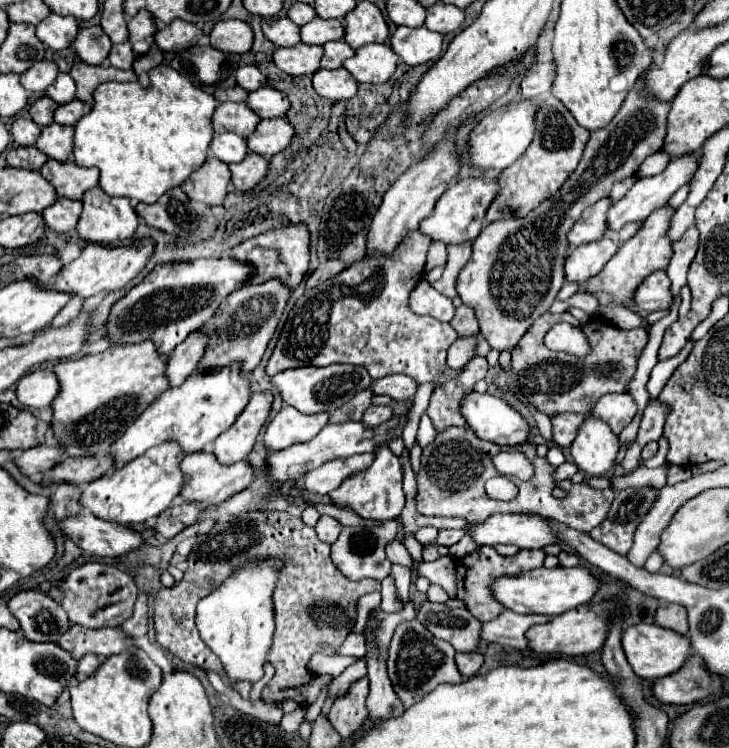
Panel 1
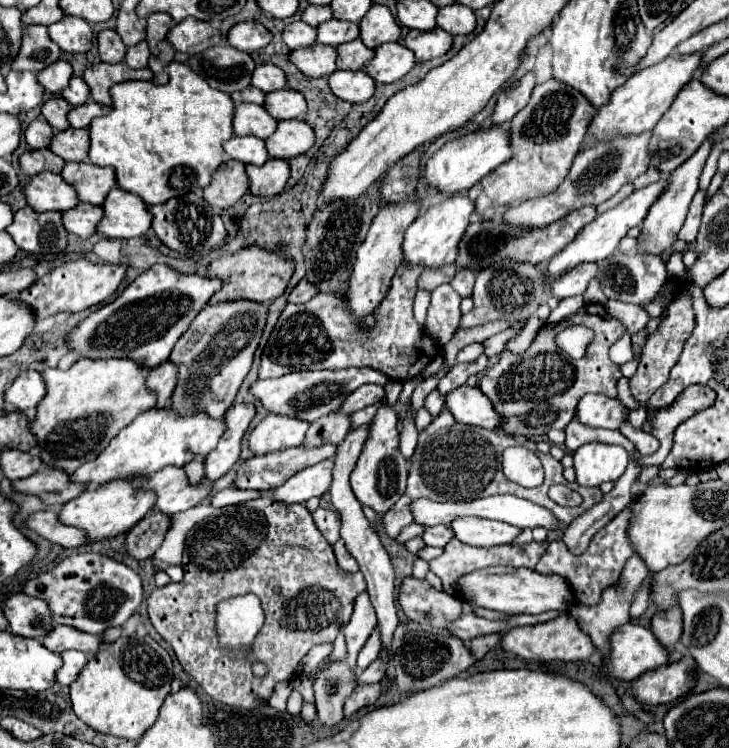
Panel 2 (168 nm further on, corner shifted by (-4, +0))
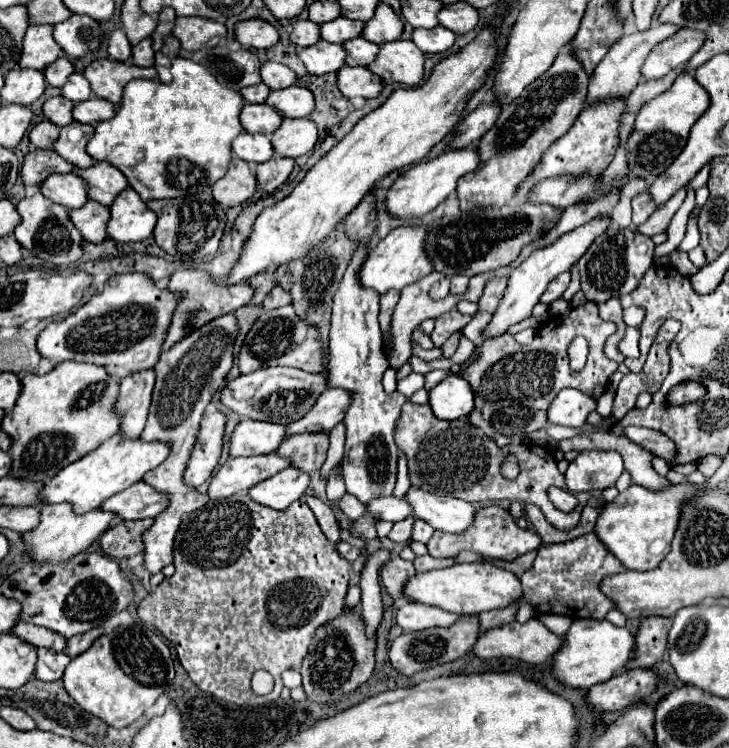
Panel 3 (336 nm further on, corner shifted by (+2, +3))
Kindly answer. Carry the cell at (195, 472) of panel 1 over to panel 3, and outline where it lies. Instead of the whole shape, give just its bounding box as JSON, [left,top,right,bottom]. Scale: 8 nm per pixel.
[102,481,168,519]

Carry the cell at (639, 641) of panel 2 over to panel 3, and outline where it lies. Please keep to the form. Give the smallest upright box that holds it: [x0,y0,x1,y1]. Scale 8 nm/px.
[552,619,634,689]

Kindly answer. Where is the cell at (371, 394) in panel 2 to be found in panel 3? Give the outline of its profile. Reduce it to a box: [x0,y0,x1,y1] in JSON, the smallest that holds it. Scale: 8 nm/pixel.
[284,389,350,439]

